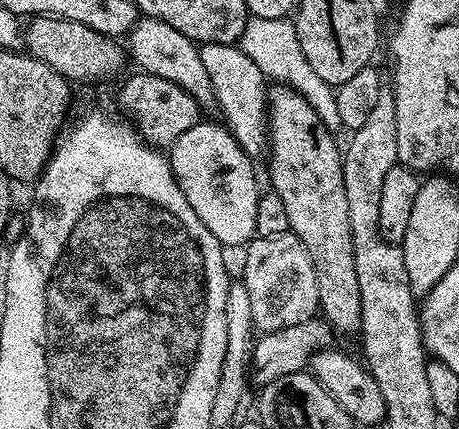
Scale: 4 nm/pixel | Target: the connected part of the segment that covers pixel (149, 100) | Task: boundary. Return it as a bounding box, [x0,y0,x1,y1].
[119,72,201,148]

